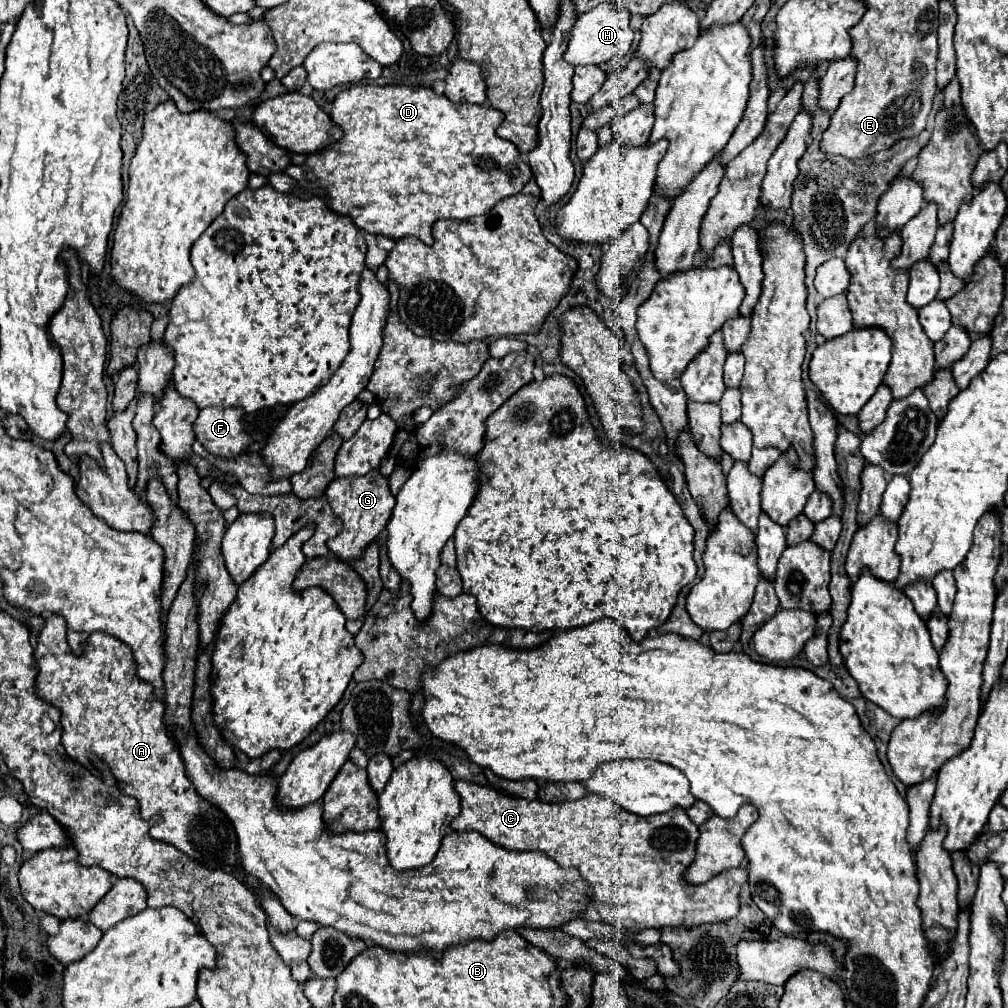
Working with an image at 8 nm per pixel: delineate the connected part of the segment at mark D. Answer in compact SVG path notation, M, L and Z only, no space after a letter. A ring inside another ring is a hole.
M352 86L350 90L344 90L336 96L330 116L344 130L344 136L336 144L324 148L322 152L310 154L302 166L286 168L286 174L292 176L302 188L318 188L318 186L324 188L328 198L330 198L330 208L338 214L348 214L358 228L362 228L364 232L370 232L370 234L382 234L382 236L388 236L394 240L404 238L404 236L416 236L424 244L430 246L430 244L434 244L432 224L436 220L440 220L440 218L468 220L472 216L482 216L482 214L490 212L500 200L522 192L526 182L532 180L530 166L526 164L526 160L522 158L518 148L510 140L496 136L496 128L502 124L504 114L492 106L486 106L486 104L456 104L450 98L446 98L444 94L436 94L432 88L424 88L424 86L420 86L420 88L410 88L410 86Z

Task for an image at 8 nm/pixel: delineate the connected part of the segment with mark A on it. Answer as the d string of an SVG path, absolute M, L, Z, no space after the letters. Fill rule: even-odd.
M50 616L38 636L38 646L34 650L34 658L38 664L38 678L36 678L36 690L42 700L52 702L56 708L60 708L62 718L62 744L70 758L82 762L86 768L92 768L92 754L104 760L112 774L118 780L118 788L122 788L124 794L134 796L142 810L142 820L150 824L150 836L156 840L162 840L166 844L174 844L180 852L188 854L192 860L200 862L202 866L210 870L224 870L234 872L238 864L238 846L236 846L236 832L224 812L216 808L214 804L206 802L192 782L186 778L182 758L178 754L176 742L166 732L164 724L164 710L166 706L162 700L152 696L150 684L138 680L134 658L130 648L122 644L118 638L94 632L86 644L86 652L82 656L74 656L68 640L66 640L66 626L60 616Z

